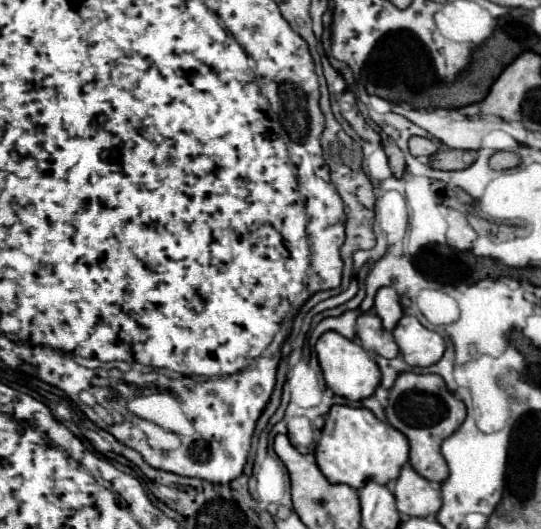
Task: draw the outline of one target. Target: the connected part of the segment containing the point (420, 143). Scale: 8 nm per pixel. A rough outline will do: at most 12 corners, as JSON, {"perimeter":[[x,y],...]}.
{"perimeter":[[410,137],[410,153],[428,157],[438,145],[426,137]]}

